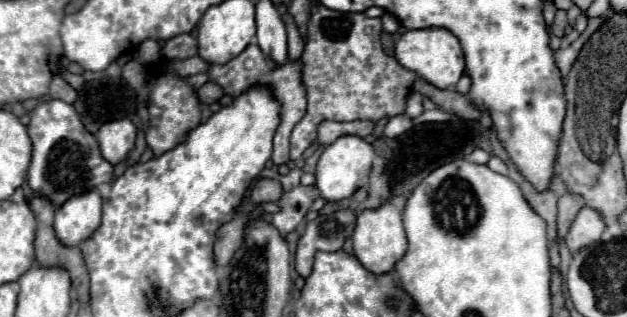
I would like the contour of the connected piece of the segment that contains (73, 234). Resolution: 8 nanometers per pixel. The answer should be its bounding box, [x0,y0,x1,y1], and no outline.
[55,190,101,246]

